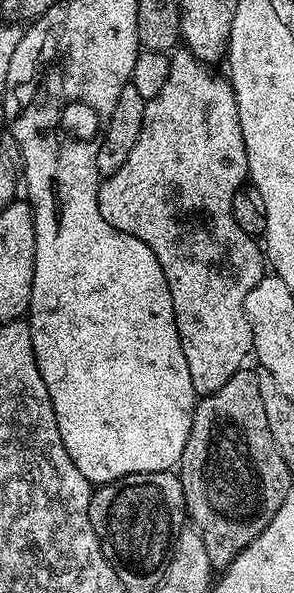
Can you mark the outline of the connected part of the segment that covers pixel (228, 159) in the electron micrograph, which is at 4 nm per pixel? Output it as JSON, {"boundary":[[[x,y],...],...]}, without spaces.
{"boundary":[[[179,48],[170,55],[169,76],[157,96],[147,99],[145,108],[145,120],[141,124],[141,136],[137,136],[137,144],[133,144],[133,152],[129,152],[129,160],[117,168],[117,172],[106,175],[99,183],[97,192],[97,204],[101,208],[101,216],[113,228],[117,228],[126,234],[137,236],[157,256],[157,264],[165,272],[165,280],[169,284],[169,292],[173,296],[173,316],[177,324],[177,332],[181,336],[181,348],[185,352],[185,360],[189,364],[189,380],[193,380],[193,388],[196,395],[212,394],[217,388],[227,383],[233,372],[244,369],[243,362],[253,354],[253,332],[245,312],[245,296],[249,296],[249,288],[257,284],[265,273],[265,254],[260,243],[254,237],[247,235],[237,226],[233,218],[233,198],[239,187],[248,181],[247,153],[245,152],[245,140],[241,132],[241,116],[237,112],[237,100],[230,81],[218,74],[218,69],[212,68],[208,63],[197,60],[186,48]]]}

